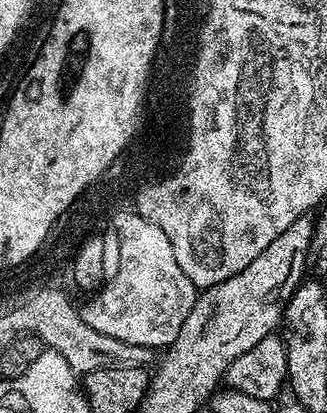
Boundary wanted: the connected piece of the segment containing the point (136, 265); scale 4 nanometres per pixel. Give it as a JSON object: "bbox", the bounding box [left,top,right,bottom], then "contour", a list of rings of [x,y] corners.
{"bbox":[79,209,192,349],"contour":[[[128,209],[118,212],[112,223],[116,226],[116,239],[120,242],[120,260],[116,263],[116,272],[112,271],[107,282],[91,296],[93,299],[85,307],[79,308],[80,316],[84,318],[86,325],[90,325],[90,329],[98,329],[98,333],[106,333],[106,337],[118,337],[118,341],[126,341],[130,345],[167,349],[174,337],[178,337],[178,329],[182,329],[182,321],[186,321],[186,313],[190,313],[192,308],[192,282],[188,280],[186,273],[182,273],[174,257],[170,237],[166,237],[166,233],[162,233],[162,229],[151,219]]]}

